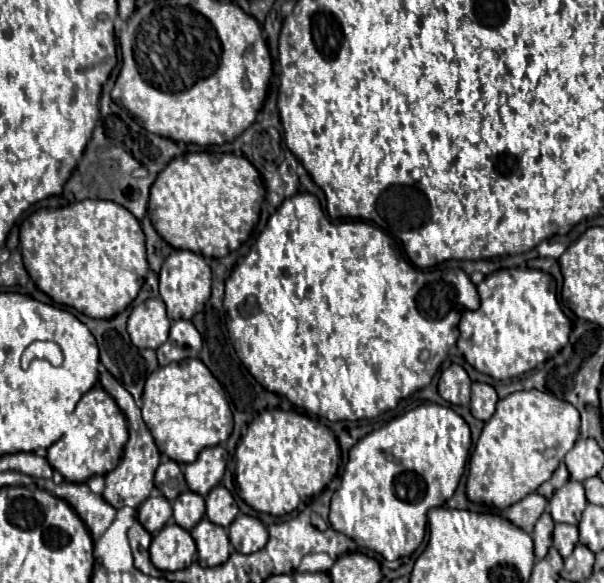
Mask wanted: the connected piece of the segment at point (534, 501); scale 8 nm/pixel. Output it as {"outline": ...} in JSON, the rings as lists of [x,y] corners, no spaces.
{"outline":[[[532,492],[532,494],[528,494],[524,500],[512,504],[512,506],[504,512],[504,518],[510,520],[514,526],[522,528],[524,532],[532,534],[534,524],[536,524],[536,520],[540,518],[540,514],[544,512],[546,504],[548,504],[548,500],[546,500],[544,496]]]}

